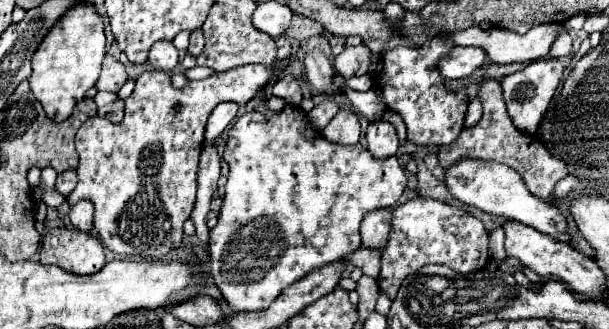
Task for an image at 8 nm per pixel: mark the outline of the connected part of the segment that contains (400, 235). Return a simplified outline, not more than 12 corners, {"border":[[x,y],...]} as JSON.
{"border":[[418,196],[392,210],[378,286],[394,298],[418,266],[476,272],[478,218]]}

